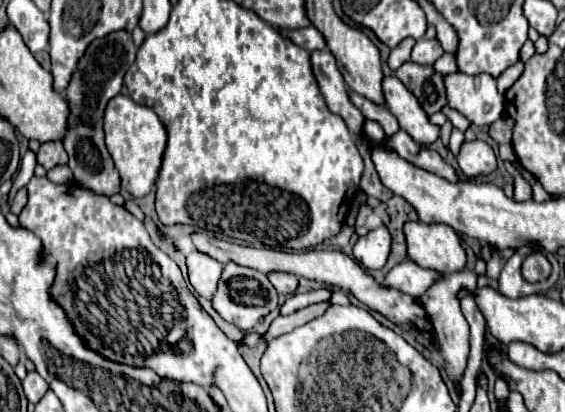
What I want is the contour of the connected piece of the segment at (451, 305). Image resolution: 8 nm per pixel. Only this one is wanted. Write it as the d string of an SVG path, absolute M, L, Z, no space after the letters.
M467 269L463 273L449 273L449 275L441 275L423 295L421 295L421 303L427 309L427 315L437 331L439 337L439 353L445 361L445 369L449 373L449 377L455 381L459 375L463 375L465 367L467 367L467 355L469 355L469 323L461 313L459 307L459 291L463 289L475 289L477 281L475 275L469 273Z

